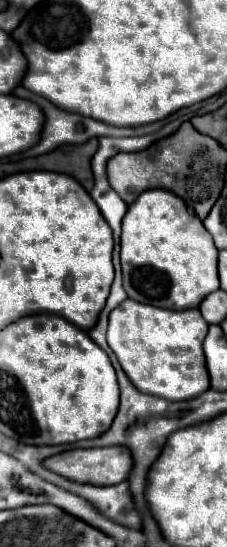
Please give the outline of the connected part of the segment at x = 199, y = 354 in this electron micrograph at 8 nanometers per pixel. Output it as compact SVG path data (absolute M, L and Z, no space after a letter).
M127 298L109 314L107 344L137 390L177 402L197 398L197 394L209 390L209 376L203 360L207 328L209 324L201 318L197 308L163 310Z

